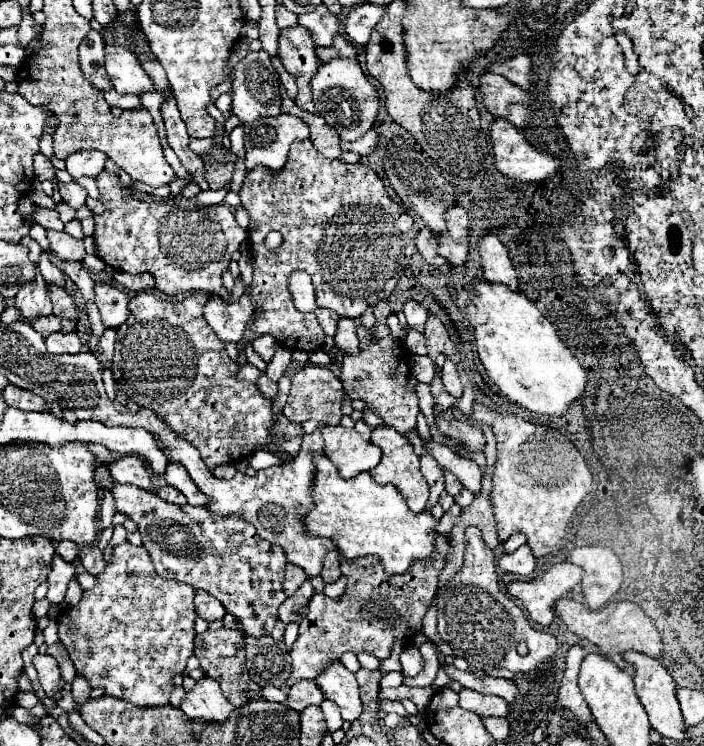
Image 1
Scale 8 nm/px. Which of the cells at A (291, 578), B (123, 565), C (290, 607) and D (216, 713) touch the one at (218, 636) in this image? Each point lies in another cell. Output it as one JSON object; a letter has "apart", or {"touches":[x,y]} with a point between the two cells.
{"A":"apart","B":{"touches":[193,643]},"C":"apart","D":{"touches":[220,689]}}

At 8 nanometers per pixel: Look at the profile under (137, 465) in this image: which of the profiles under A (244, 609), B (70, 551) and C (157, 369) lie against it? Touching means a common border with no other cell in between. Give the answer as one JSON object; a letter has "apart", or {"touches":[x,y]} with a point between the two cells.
{"A":{"touches":[133,484]},"B":"apart","C":"apart"}

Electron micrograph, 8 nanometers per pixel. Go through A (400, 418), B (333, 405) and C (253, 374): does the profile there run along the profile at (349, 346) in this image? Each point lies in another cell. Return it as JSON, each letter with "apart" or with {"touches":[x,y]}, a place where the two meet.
{"A":{"touches":[359,343]},"B":"apart","C":"apart"}

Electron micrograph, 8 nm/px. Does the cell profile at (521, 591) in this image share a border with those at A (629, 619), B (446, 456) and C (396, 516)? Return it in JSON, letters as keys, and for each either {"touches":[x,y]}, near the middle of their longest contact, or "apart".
{"A":{"touches":[554,607]},"B":"apart","C":"apart"}

